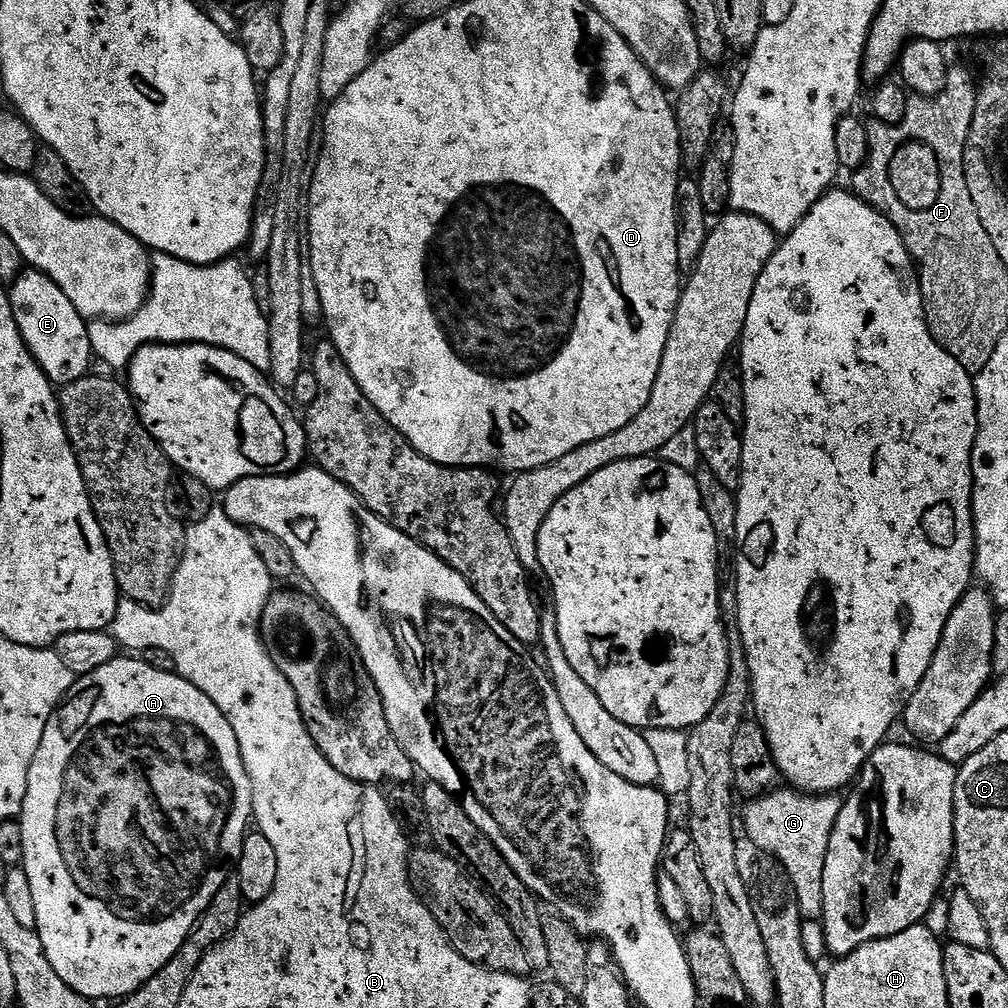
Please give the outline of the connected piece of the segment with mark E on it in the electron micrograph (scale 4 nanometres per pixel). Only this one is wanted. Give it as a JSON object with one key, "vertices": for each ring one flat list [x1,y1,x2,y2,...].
{"vertices":[[21,272,20,277,8,288,8,297,18,330,30,354,34,354,38,366,42,366,53,386,73,384,89,375,94,359,88,333,89,321,78,314,78,310,74,310,74,302,62,294,60,287,45,272]]}

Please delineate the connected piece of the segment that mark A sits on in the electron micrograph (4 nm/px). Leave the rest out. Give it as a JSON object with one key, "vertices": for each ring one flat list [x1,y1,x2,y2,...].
{"vertices":[[117,658,106,662,106,666,98,666,98,670,79,677,61,700,56,713,48,720,46,734,42,734,38,754,34,754,26,798,18,817,22,826,22,867,26,878,30,878,30,891,34,893,35,930,42,938,42,950,46,950,46,958,50,958,50,966,54,966,58,978,62,978,70,990,93,1002,119,1002,133,996,178,954,210,902,214,902,214,894,218,894,233,875,244,838,253,823,250,778,242,762,234,726,226,722,226,714,179,672,156,670,142,658,132,659,136,660]]}

